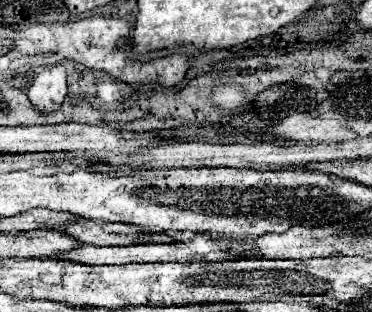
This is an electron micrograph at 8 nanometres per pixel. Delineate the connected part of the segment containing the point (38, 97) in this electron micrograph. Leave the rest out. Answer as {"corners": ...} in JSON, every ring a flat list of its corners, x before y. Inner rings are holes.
{"corners":[[54,64,38,72,28,88,30,102,42,112,52,112,60,108,64,96,66,96,66,70,62,64]]}

